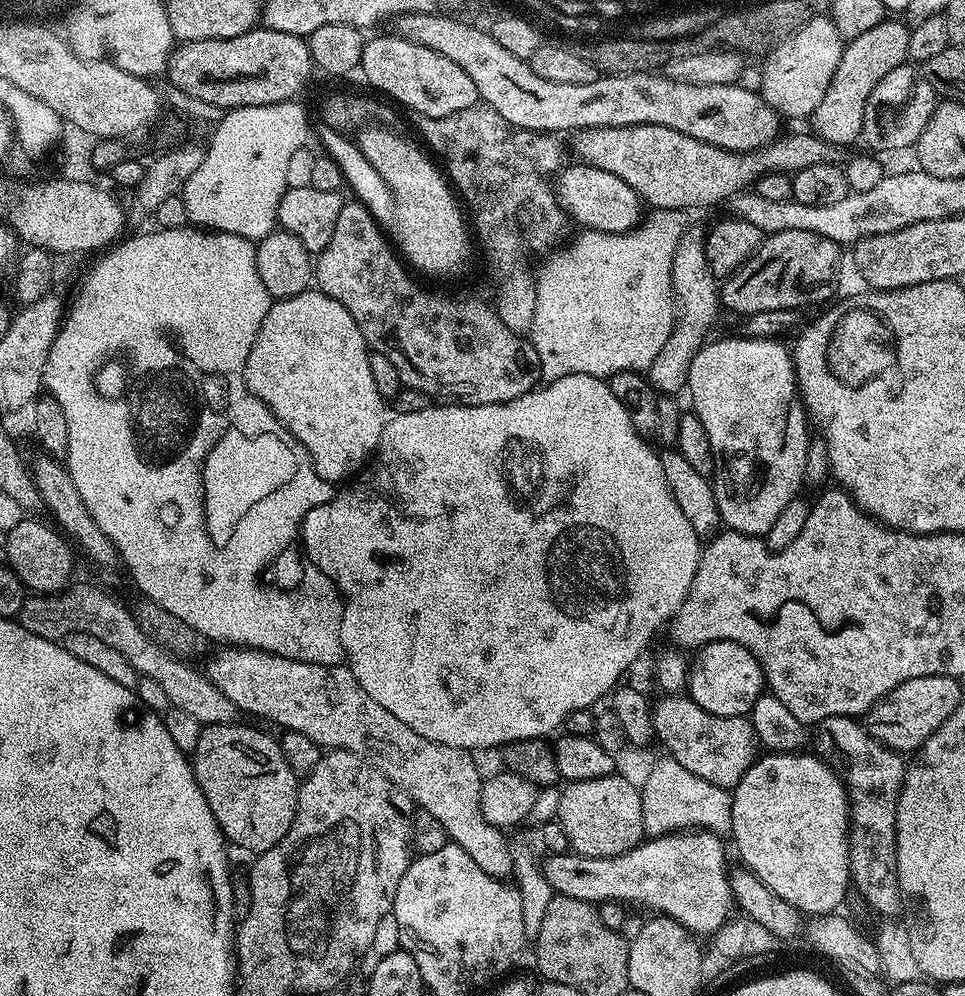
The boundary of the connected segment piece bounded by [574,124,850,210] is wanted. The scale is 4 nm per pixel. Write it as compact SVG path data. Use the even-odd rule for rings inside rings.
M635 124L634 126L618 126L617 128L581 128L575 133L576 150L583 163L594 166L598 170L606 170L610 174L618 174L626 186L630 186L640 195L645 205L653 204L656 210L679 208L693 210L704 208L707 204L720 204L724 199L743 193L749 186L755 185L756 179L763 172L787 172L789 174L802 170L806 166L822 166L823 164L845 165L850 159L849 145L836 145L811 131L802 132L798 136L781 135L765 148L754 152L727 152L713 144L702 142L698 138L690 138L678 130L670 130L657 124Z

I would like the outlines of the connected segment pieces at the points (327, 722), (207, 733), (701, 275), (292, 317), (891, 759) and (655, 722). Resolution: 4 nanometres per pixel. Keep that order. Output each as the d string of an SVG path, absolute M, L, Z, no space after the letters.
M224 646L220 653L209 662L206 674L234 702L234 706L241 713L249 712L260 720L269 720L277 724L277 729L306 734L319 744L321 749L331 750L341 748L347 752L358 754L361 761L367 762L376 768L394 786L401 788L405 797L413 800L419 811L434 814L438 822L446 830L449 841L466 850L478 866L486 873L504 876L512 870L512 846L504 838L505 833L486 822L482 808L482 786L484 780L480 776L480 768L471 751L467 748L442 746L438 742L430 742L430 738L422 738L415 730L410 730L406 722L394 718L386 706L378 706L362 686L358 686L358 678L343 663L338 664L311 664L298 662L294 658L282 658L278 654L264 652L260 648L245 648L243 646Z
M240 723L203 725L196 749L190 752L190 763L225 841L259 854L282 842L290 830L296 813L298 776L286 762L275 735L267 736Z
M696 226L689 227L687 232L682 234L682 242L678 242L678 250L674 254L674 266L672 267L672 293L678 305L676 325L672 327L670 338L666 346L662 348L662 354L654 358L651 368L647 369L646 375L655 391L660 394L676 394L687 385L688 371L698 354L698 350L704 347L708 327L716 320L716 311L721 311L722 305L718 295L718 277L710 270L710 262L706 262L704 253L704 236L696 229Z
M309 290L272 303L266 318L262 318L262 330L258 330L254 346L250 346L244 381L280 419L282 426L302 442L310 454L314 470L323 480L344 482L355 477L380 446L386 423L386 401L382 394L378 394L374 377L370 374L368 343L364 341L362 330L358 330L358 322L350 318L350 310L322 291Z
M831 716L825 720L820 721L814 728L814 740L816 736L816 748L814 748L815 755L819 756L825 764L828 764L836 775L841 777L850 793L850 831L848 834L848 853L850 854L850 870L852 871L850 880L856 888L860 891L860 896L873 908L874 911L880 915L880 918L896 918L902 912L902 893L900 891L900 883L898 882L898 874L896 873L896 815L898 814L898 798L900 792L904 788L904 774L906 771L906 760L899 752L895 752L893 748L887 748L882 742L877 740L868 733L868 729L864 727L859 719L850 716Z
M667 693L659 698L652 707L652 728L657 741L660 740L668 750L667 755L676 760L683 769L705 779L706 782L713 782L719 788L735 788L742 773L756 758L754 750L757 751L758 741L753 734L751 721L745 716L712 715L686 694Z

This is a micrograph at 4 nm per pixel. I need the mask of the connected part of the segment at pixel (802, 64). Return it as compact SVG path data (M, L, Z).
M813 15L803 22L805 24L796 33L793 31L791 34L784 36L767 53L768 61L764 64L764 88L762 87L764 101L786 118L788 116L806 116L808 118L813 115L815 108L830 89L831 79L834 78L834 72L842 60L846 43L844 37L840 35L838 26L832 21L831 15Z

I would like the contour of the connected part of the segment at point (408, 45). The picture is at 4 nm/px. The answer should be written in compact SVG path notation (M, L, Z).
M399 34L393 36L376 36L367 41L364 46L364 53L361 55L359 71L364 71L364 76L380 92L385 92L389 101L401 104L404 108L409 108L412 114L421 112L434 118L442 118L446 114L454 114L458 110L466 110L478 102L476 87L474 82L470 82L470 74L466 70L461 70L455 62L450 62L450 58L442 58L434 50L426 50L426 46L418 46L414 42L405 40Z

